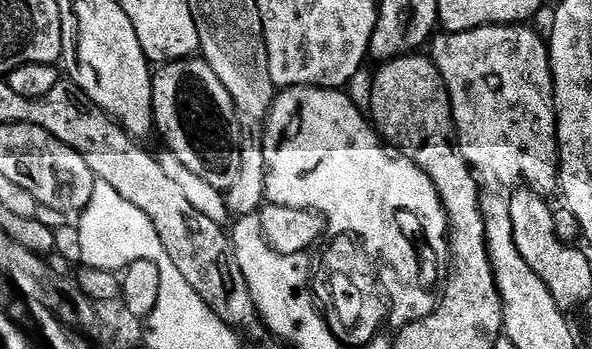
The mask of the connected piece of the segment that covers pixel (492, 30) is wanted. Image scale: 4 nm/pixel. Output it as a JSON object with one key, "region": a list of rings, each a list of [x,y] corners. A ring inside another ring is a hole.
{"region":[[[492,25],[490,27],[478,27],[472,31],[462,31],[456,35],[452,35],[450,33],[439,33],[434,36],[433,42],[430,44],[429,49],[431,49],[431,51],[429,50],[429,55],[430,58],[435,60],[435,68],[438,69],[438,71],[441,73],[441,77],[445,81],[447,92],[451,98],[452,108],[454,108],[456,112],[462,113],[462,111],[467,107],[467,143],[465,139],[465,154],[468,160],[470,160],[470,162],[473,164],[474,170],[479,173],[484,171],[489,178],[496,179],[496,181],[500,183],[500,185],[498,184],[500,188],[511,187],[510,189],[515,189],[522,185],[524,188],[535,191],[541,196],[551,197],[551,194],[553,194],[554,191],[556,194],[557,188],[559,187],[559,137],[555,133],[555,79],[551,76],[551,52],[548,44],[545,42],[544,36],[542,39],[537,32],[530,31],[529,28],[530,26],[527,25]]]}

